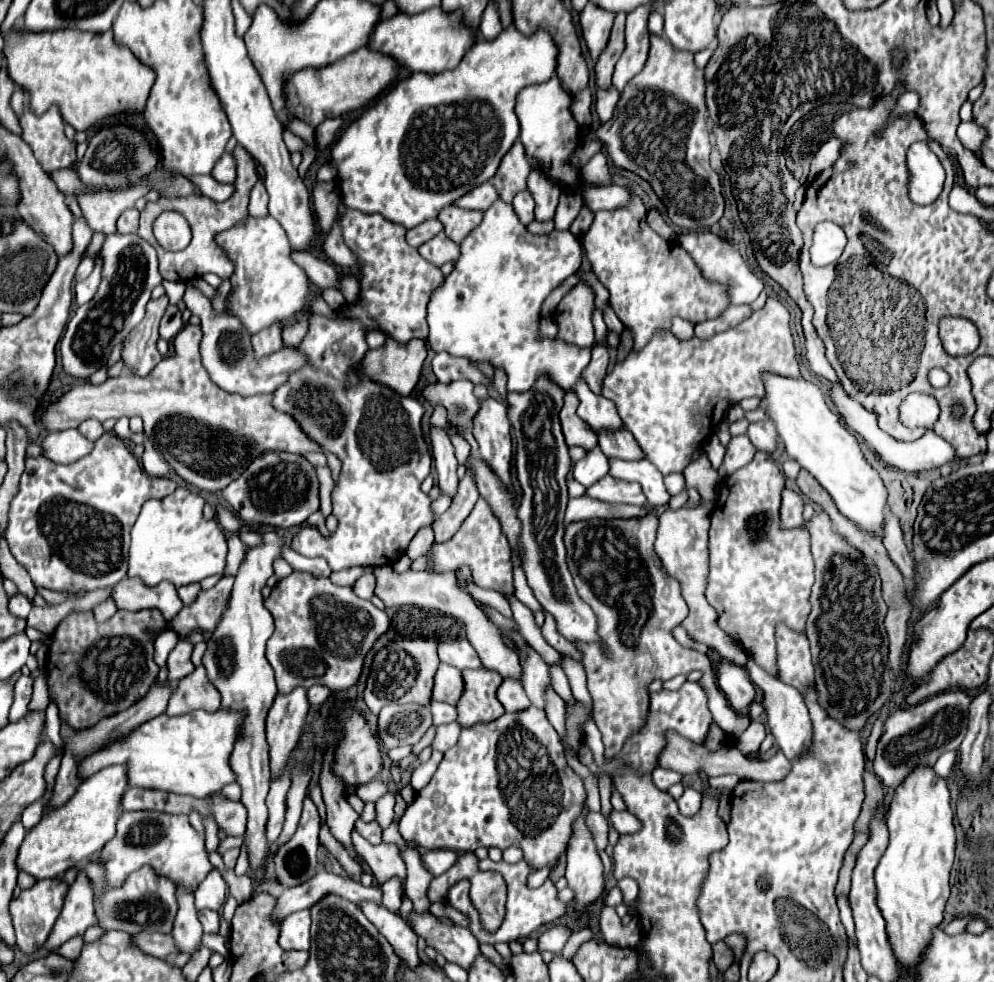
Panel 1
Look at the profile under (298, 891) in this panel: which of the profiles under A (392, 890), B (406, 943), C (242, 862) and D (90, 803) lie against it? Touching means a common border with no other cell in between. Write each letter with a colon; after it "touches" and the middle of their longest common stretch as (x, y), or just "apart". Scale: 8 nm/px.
A: touches (381, 895)
B: touches (369, 900)
C: apart
D: apart

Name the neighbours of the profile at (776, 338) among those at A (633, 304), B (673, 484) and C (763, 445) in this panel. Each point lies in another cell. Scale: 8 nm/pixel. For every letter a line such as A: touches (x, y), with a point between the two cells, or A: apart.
A: touches (651, 338)
B: touches (673, 472)
C: apart

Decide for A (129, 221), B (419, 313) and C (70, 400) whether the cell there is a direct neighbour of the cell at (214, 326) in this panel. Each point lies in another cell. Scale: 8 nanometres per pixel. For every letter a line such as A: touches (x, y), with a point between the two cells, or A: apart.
A: apart
B: touches (296, 371)
C: touches (216, 383)

